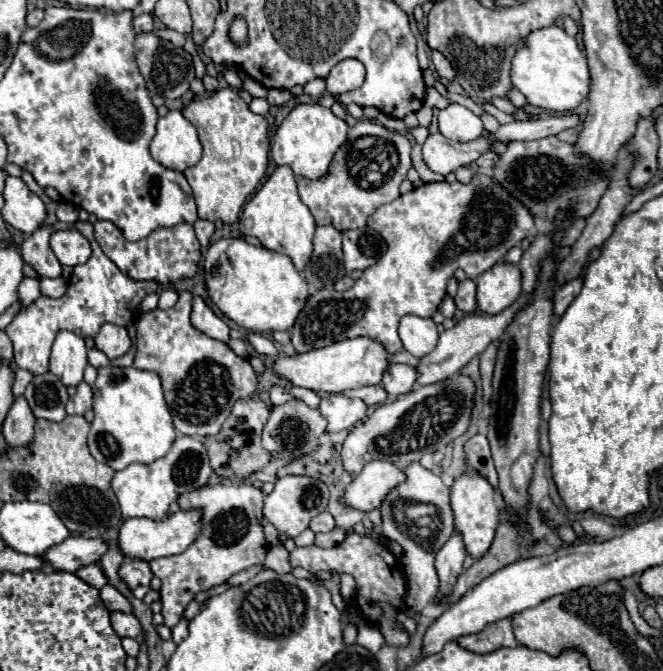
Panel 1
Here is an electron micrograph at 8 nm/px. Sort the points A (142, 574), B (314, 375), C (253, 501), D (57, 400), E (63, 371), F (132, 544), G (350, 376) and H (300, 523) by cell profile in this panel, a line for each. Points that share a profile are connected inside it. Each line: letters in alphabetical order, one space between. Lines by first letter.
A
B G
C
D
E
F
H

